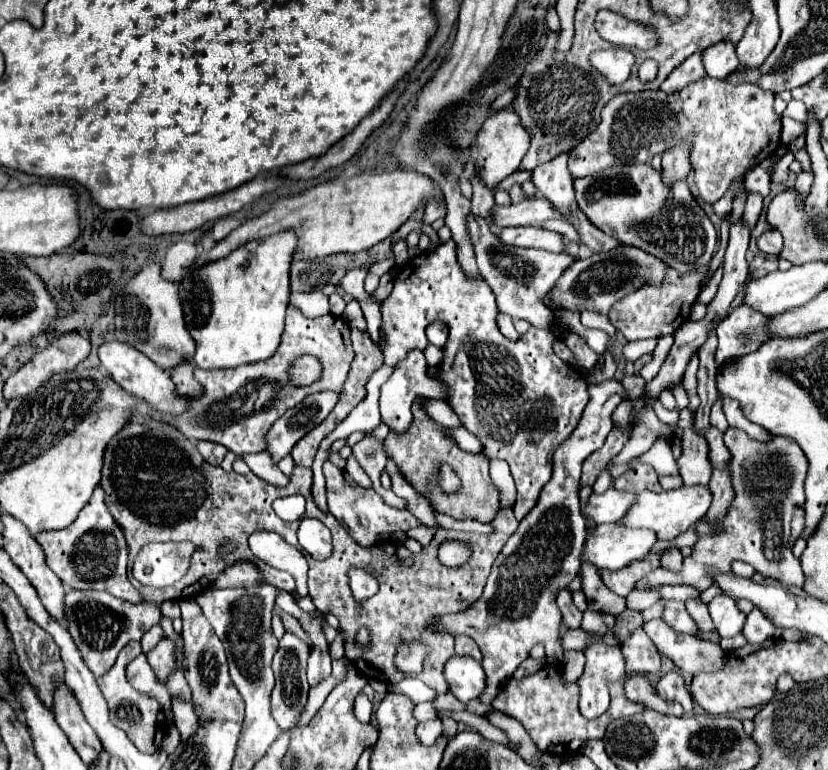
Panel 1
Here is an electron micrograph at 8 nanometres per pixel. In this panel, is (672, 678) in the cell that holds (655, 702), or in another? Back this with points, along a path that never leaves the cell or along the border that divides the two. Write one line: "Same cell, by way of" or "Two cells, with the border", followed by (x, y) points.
Two cells, with the border (656, 684), (656, 688), (659, 692), (659, 695), (662, 696), (662, 698), (665, 698), (666, 700), (678, 701), (679, 703), (681, 703), (685, 715)

